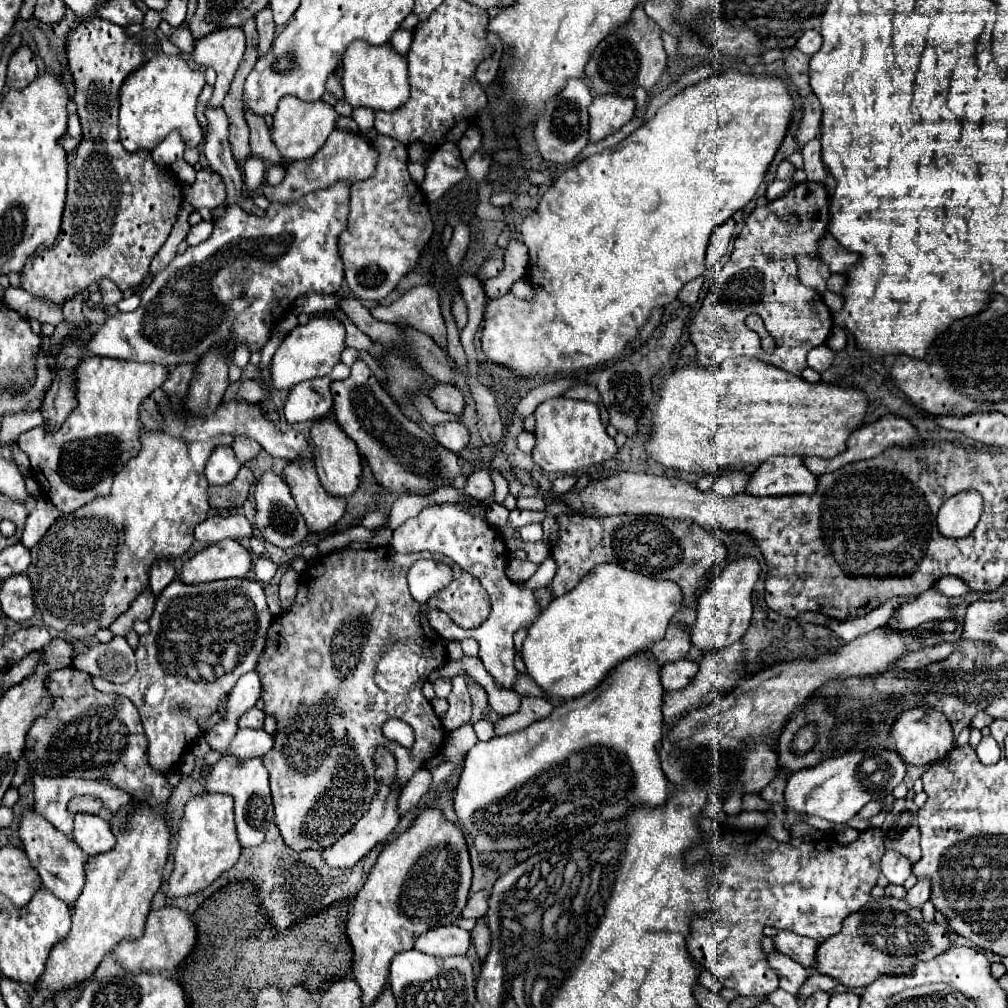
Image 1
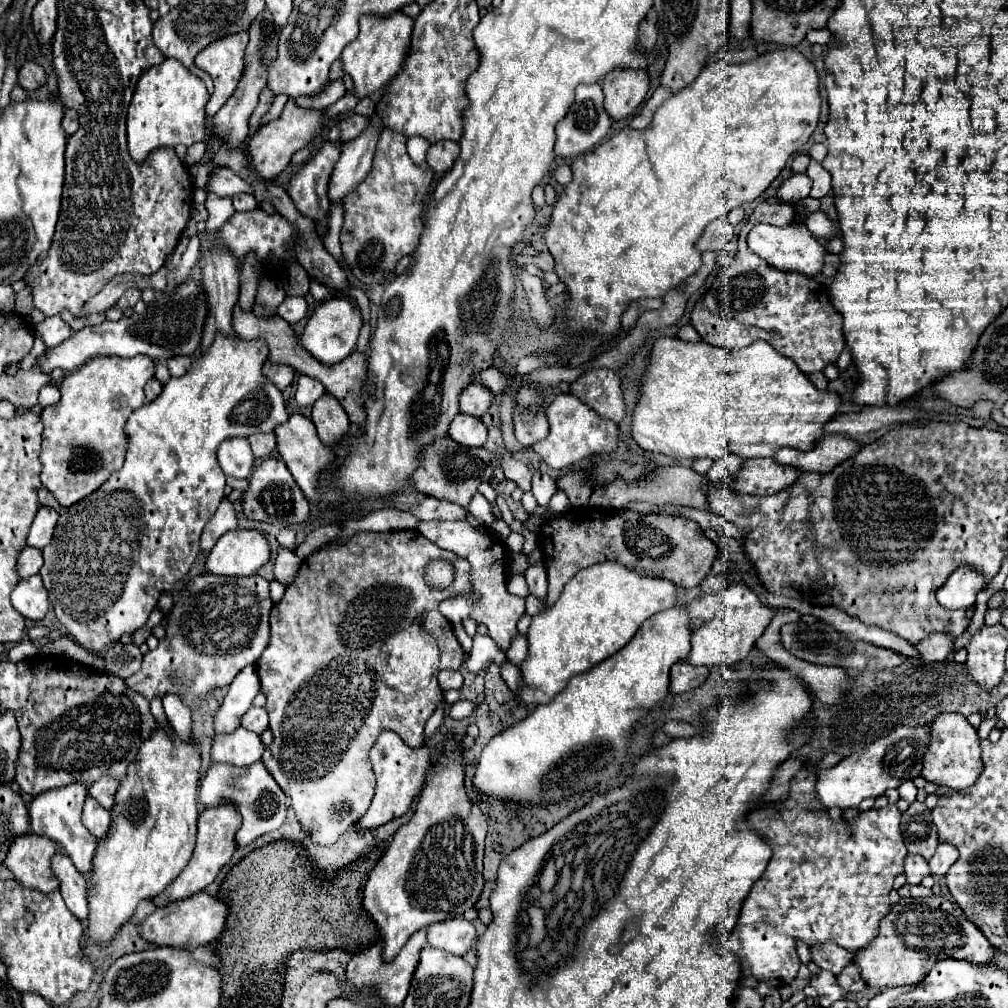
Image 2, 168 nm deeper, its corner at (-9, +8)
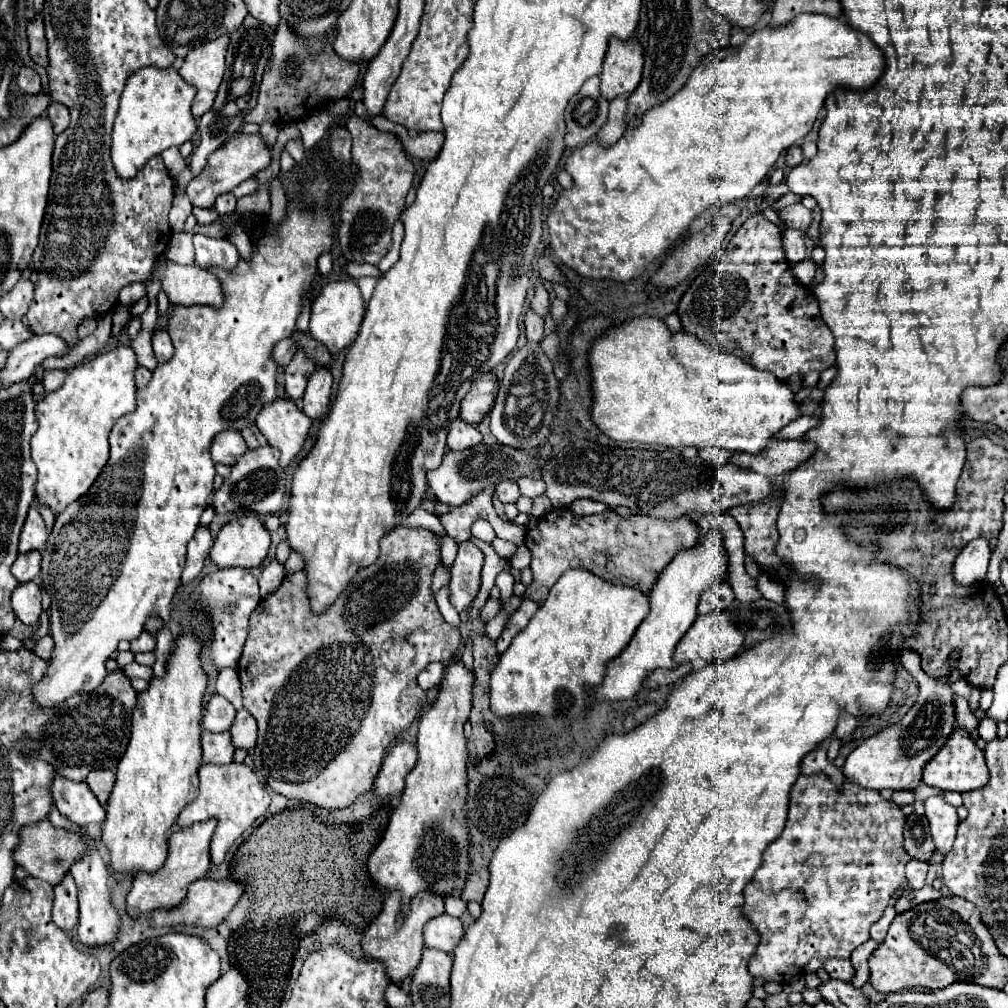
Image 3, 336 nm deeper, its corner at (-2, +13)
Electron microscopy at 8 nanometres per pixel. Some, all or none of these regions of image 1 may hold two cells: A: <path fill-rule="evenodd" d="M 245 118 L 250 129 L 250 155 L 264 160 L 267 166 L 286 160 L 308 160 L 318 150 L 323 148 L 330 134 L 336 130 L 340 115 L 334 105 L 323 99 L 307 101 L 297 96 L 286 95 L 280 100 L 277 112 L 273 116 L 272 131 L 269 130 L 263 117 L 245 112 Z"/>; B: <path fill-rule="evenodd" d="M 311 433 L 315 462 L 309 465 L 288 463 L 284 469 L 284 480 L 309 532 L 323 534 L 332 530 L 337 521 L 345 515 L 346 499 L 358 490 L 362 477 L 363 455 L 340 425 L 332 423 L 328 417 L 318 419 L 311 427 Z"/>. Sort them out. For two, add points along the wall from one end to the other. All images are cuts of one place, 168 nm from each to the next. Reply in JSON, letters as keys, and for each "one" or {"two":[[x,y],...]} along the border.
{"A":{"two":[[270,131],[269,135],[272,142],[282,158]]},"B":{"two":[[314,463],[320,485],[332,496],[345,499]]}}

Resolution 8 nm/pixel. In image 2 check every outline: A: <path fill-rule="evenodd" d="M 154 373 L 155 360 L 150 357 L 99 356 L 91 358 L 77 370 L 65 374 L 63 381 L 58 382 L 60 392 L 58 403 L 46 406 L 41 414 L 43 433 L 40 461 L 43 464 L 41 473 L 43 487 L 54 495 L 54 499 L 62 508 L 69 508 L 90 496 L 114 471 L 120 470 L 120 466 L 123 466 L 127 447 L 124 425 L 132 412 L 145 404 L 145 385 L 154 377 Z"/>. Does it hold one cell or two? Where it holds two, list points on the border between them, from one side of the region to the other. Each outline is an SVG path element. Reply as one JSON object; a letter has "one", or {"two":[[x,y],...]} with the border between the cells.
{"A":"one"}

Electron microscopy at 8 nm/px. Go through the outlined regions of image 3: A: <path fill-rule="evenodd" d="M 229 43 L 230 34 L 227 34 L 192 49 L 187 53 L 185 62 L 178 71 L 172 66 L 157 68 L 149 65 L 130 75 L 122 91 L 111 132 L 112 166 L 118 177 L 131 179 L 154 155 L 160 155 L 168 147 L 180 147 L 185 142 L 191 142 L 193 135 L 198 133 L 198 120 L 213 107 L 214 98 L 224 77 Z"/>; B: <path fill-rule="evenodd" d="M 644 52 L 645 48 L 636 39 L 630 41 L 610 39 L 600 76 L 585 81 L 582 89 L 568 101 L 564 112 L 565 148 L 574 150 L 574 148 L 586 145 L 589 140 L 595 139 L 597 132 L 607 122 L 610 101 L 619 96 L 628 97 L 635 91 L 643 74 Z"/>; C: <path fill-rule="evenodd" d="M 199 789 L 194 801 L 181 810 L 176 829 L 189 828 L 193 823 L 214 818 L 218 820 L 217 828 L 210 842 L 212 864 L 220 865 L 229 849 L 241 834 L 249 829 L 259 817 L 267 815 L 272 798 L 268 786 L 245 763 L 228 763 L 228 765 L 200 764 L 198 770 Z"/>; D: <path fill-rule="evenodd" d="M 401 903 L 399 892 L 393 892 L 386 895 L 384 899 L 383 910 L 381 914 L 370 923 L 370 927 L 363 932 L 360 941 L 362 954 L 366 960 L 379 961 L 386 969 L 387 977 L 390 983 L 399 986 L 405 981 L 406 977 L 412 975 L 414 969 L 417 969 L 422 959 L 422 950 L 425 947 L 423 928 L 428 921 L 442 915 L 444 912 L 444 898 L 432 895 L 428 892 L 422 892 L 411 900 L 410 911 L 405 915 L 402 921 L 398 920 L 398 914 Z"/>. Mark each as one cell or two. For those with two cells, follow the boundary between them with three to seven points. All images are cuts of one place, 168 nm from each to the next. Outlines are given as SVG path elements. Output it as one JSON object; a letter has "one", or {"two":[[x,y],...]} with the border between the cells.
{"A":{"two":[[178,71],[196,89],[190,111],[197,120]]},"B":{"two":[[600,76],[599,91],[609,101]]},"C":"one","D":"one"}

